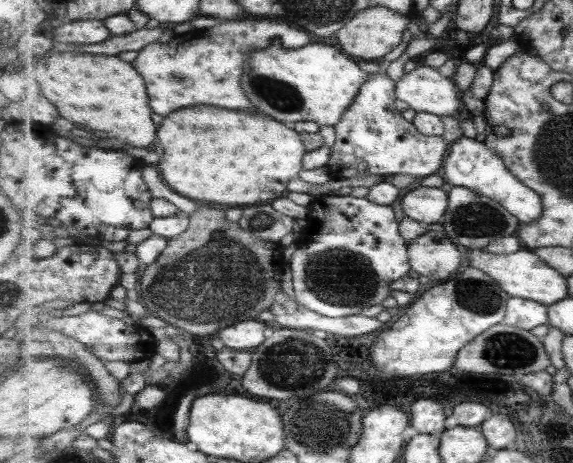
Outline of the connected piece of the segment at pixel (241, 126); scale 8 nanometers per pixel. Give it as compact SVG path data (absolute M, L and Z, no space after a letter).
M204 104L186 107L168 115L158 131L158 141L164 147L158 168L163 181L168 181L167 185L184 197L196 197L200 201L214 201L232 207L266 204L286 197L288 183L298 177L307 152L301 133L294 128L289 129L280 120L252 111L230 111Z

